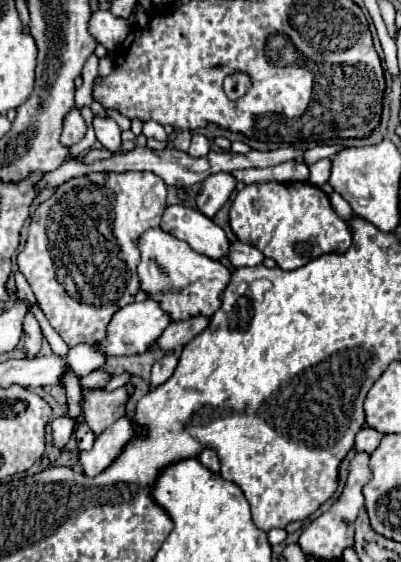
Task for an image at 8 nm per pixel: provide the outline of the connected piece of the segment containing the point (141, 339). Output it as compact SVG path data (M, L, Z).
M145 300L139 304L127 304L121 310L117 310L111 318L111 322L107 324L107 334L101 342L97 342L97 348L103 354L109 356L123 356L123 354L141 354L145 350L151 348L151 344L159 338L159 334L169 326L169 318L167 314L163 314L163 310L159 308L157 302L153 300Z

